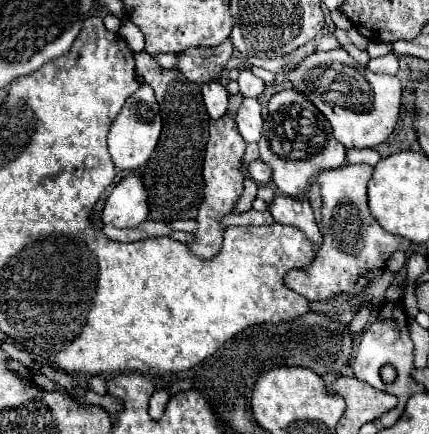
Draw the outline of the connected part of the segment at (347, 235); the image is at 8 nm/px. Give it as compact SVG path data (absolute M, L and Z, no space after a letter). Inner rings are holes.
M342 165L340 169L322 171L312 181L312 189L320 189L320 209L316 223L322 233L322 245L308 269L294 269L284 277L284 285L306 297L308 301L332 301L340 295L362 297L372 279L380 277L386 261L398 249L408 249L408 239L386 233L368 211L366 185L374 169L370 165Z

